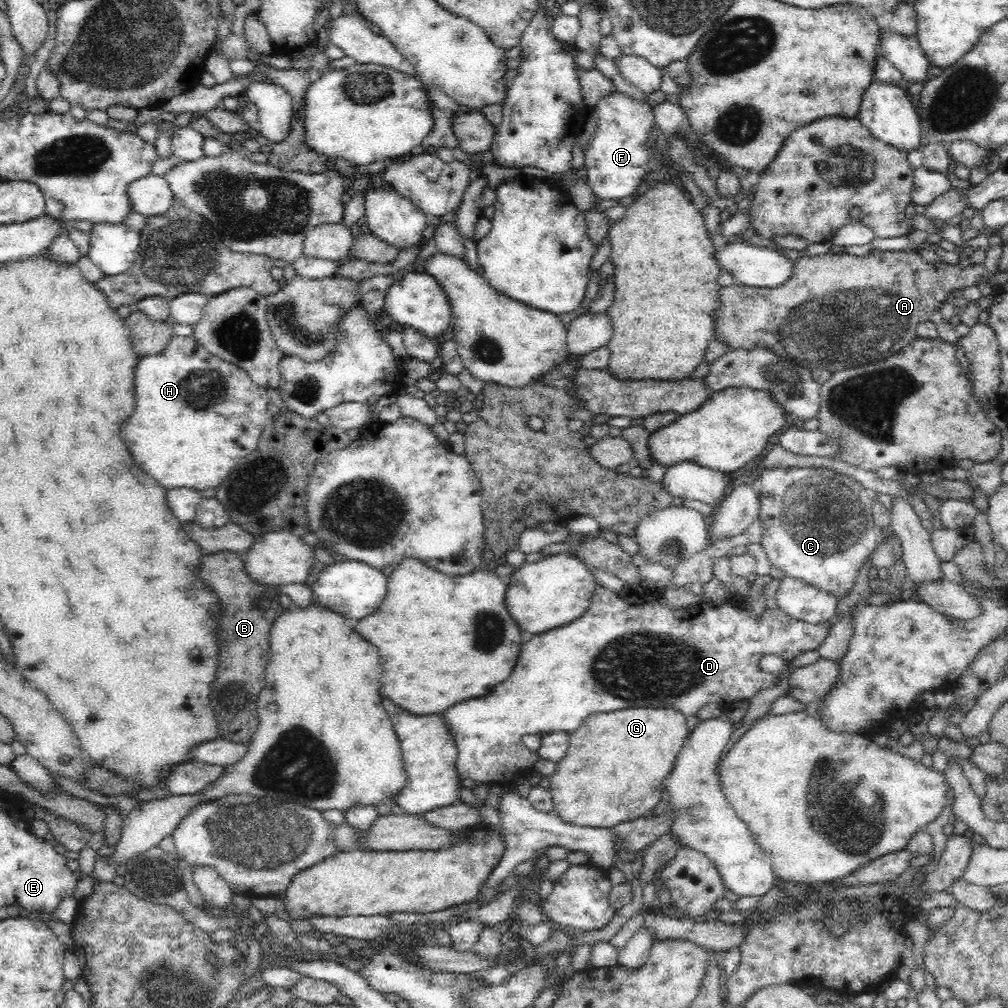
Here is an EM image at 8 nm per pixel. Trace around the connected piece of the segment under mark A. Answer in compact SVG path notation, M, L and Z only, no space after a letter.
M875 250L863 256L834 253L807 256L794 262L790 280L778 288L754 288L742 283L720 288L721 311L715 321L715 335L729 344L729 350L750 350L766 347L786 361L794 361L814 372L828 370L831 374L858 366L887 360L901 352L917 338L917 327L939 311L949 293L956 289L980 286L993 274L984 265L970 264L962 269L957 265L928 263L919 252L910 250Z

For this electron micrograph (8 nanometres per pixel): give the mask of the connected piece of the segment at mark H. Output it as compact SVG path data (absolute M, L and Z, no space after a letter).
M176 336L170 340L166 348L161 353L155 353L149 356L144 356L139 359L135 367L134 374L134 392L136 392L136 410L130 416L130 420L124 424L122 430L122 438L126 442L126 446L130 448L130 454L134 456L136 464L148 474L152 476L160 486L164 488L191 488L196 491L206 490L206 488L214 488L216 484L220 484L224 478L230 476L230 472L234 470L234 466L238 464L245 456L254 452L258 447L262 432L266 428L266 421L270 418L266 406L270 402L267 389L254 384L250 376L244 369L240 369L234 364L230 364L221 360L218 356L213 356L200 345L193 336Z

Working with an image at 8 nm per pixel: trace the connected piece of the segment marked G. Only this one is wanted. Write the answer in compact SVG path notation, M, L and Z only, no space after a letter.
M624 708L614 712L602 712L590 715L576 732L571 734L566 754L557 762L556 772L550 776L549 792L554 801L555 813L563 822L573 826L588 826L589 828L613 828L622 822L631 822L636 818L647 816L654 810L661 801L661 796L665 790L665 778L672 773L676 756L686 740L688 729L686 727L686 717L673 708Z

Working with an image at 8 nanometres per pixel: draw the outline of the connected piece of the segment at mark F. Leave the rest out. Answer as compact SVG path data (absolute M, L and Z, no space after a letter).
M616 92L600 98L593 108L597 128L592 140L583 150L585 182L598 199L618 201L630 197L636 192L644 176L665 162L660 153L652 151L650 143L650 132L657 125L652 107Z

